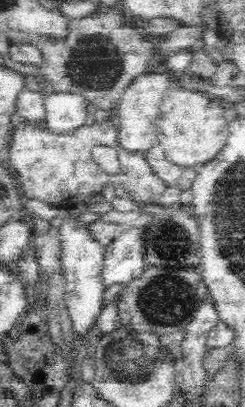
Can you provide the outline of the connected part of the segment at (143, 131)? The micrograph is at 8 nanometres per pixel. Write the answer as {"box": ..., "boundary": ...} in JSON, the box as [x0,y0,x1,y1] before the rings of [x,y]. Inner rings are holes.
{"box":[113,71,170,155],"boundary":[[[149,71],[148,74],[138,77],[126,91],[124,91],[113,116],[118,120],[116,141],[119,149],[128,153],[145,155],[157,141],[157,111],[165,92],[169,86],[170,76],[165,73],[157,74]]]}

